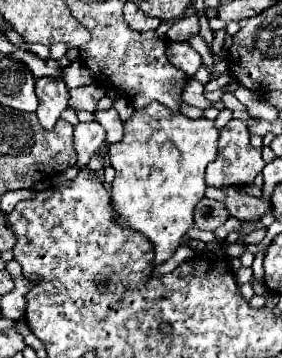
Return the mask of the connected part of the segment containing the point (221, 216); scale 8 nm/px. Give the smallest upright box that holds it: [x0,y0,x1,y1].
[194,197,230,231]

